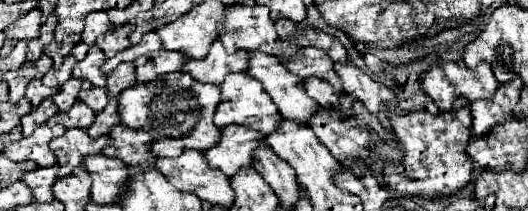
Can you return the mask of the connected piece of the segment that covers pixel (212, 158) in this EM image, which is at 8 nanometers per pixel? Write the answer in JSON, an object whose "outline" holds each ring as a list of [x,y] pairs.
{"outline":[[[227,125],[221,129],[219,143],[205,149],[203,155],[211,167],[235,175],[241,167],[251,165],[253,143],[265,143],[265,135],[241,125]]]}

